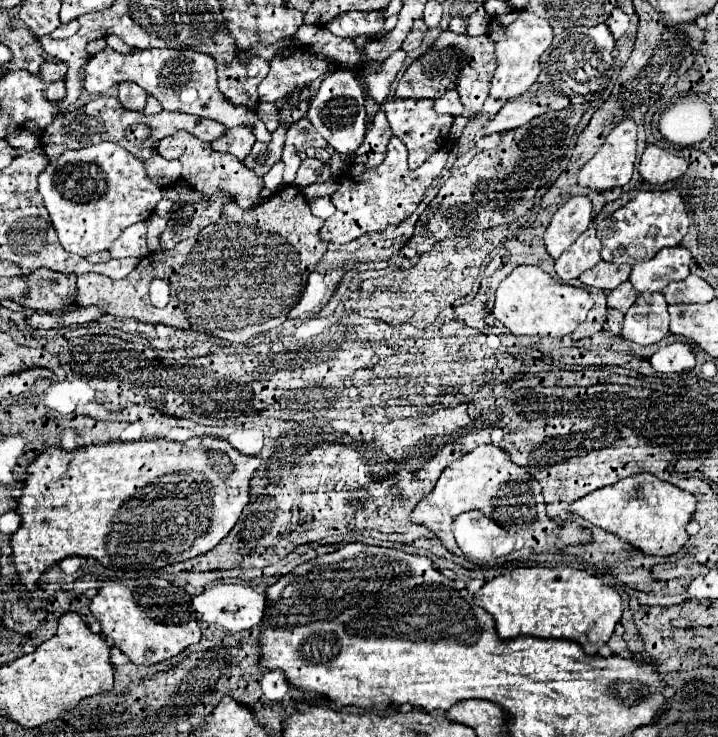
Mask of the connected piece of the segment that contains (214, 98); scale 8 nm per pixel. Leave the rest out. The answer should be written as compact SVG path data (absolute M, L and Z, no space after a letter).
M106 46L102 52L92 56L88 64L84 66L84 88L92 94L104 94L110 86L120 84L124 80L136 82L148 94L156 96L164 110L210 118L220 124L226 124L226 128L252 124L256 140L266 144L272 140L270 132L252 110L234 106L228 100L224 100L224 94L218 90L218 84L216 84L214 60L208 54L192 52L192 50L168 50L168 48L162 48L162 50L150 48L150 50L136 50L134 54L118 54L116 50Z

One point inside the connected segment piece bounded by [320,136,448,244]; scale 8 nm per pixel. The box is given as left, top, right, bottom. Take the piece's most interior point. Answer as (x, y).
(368, 200)

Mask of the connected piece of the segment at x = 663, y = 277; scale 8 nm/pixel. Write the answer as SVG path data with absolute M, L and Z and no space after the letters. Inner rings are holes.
M684 246L662 248L654 258L646 262L636 262L630 272L632 286L644 292L660 292L672 280L684 280L690 274L692 254Z

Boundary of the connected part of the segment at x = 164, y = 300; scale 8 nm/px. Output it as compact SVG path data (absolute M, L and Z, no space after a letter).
M152 280L150 292L152 292L152 304L154 306L164 308L168 304L168 284L164 280Z

